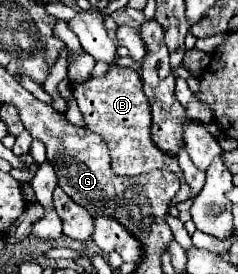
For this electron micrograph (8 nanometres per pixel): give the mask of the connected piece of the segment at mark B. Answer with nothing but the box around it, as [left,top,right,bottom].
[72,66,190,205]

